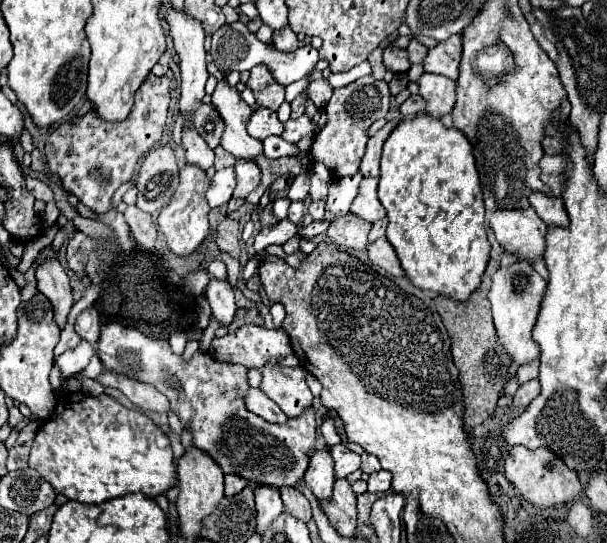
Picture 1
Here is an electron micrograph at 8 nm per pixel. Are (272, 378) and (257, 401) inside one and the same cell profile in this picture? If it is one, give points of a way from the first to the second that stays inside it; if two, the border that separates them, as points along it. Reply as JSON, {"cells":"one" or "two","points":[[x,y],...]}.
{"cells":"two","points":[[260,389],[273,402],[275,402],[275,404],[279,406],[279,408],[282,411],[284,411],[284,413],[289,418]]}

